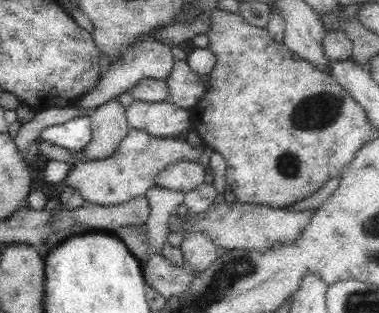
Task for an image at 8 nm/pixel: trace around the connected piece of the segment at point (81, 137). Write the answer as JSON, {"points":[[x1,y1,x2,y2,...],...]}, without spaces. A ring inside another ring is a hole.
{"points":[[87,117,71,119,62,125,46,127,40,139,47,144,59,146,69,151,81,151,91,139,91,123]]}

